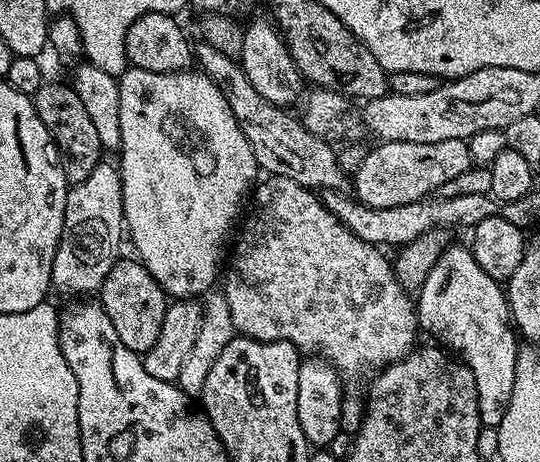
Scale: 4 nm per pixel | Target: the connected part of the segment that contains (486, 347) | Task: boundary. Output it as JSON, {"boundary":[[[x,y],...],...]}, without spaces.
{"boundary":[[[453,244],[438,256],[414,301],[419,329],[433,334],[441,347],[451,351],[474,372],[481,427],[500,426],[502,416],[508,411],[510,392],[514,392],[518,349],[518,334],[510,317],[505,287],[478,268],[478,260],[474,260],[467,245]]]}

